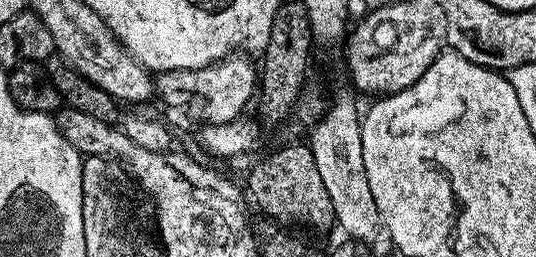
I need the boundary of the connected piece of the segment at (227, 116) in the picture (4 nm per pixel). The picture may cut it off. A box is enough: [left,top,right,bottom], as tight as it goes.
[155,53,259,124]

